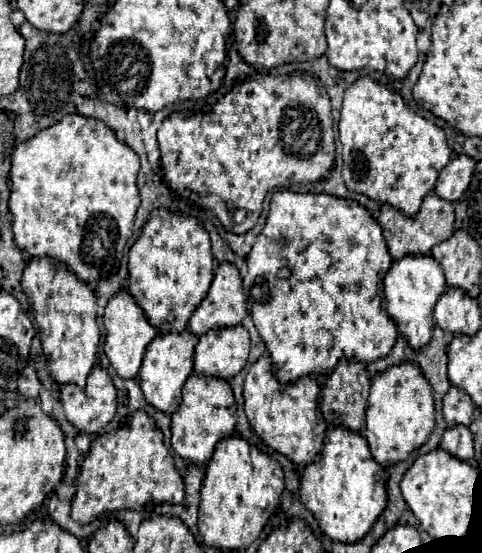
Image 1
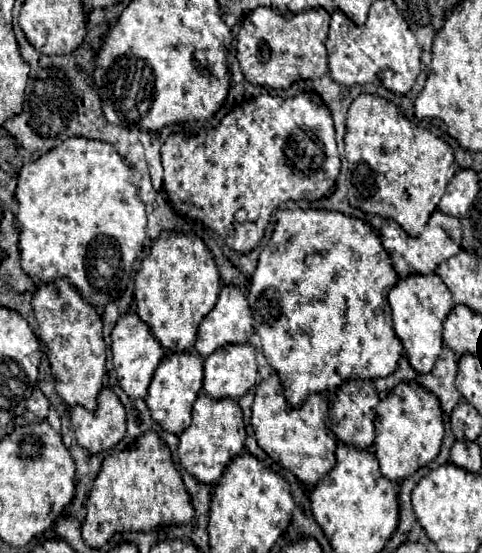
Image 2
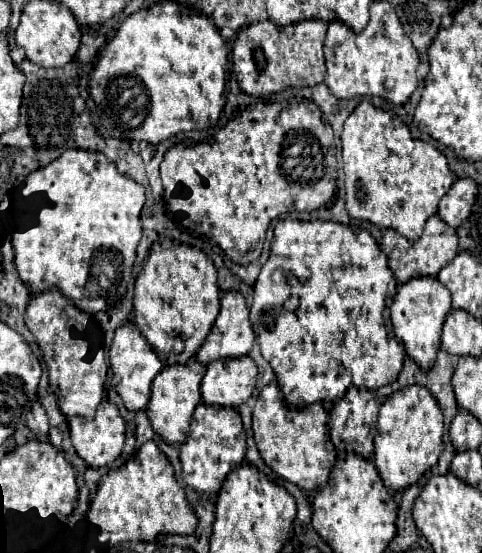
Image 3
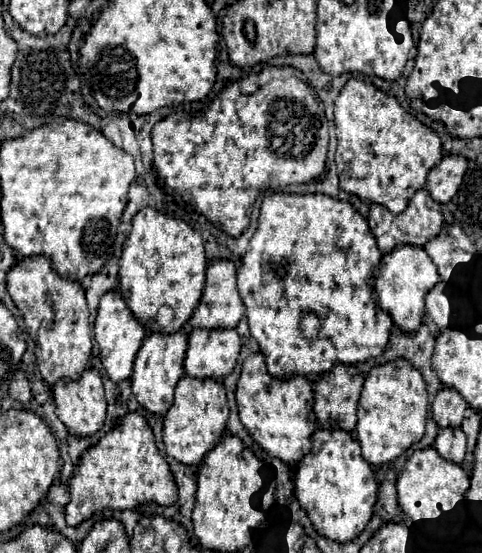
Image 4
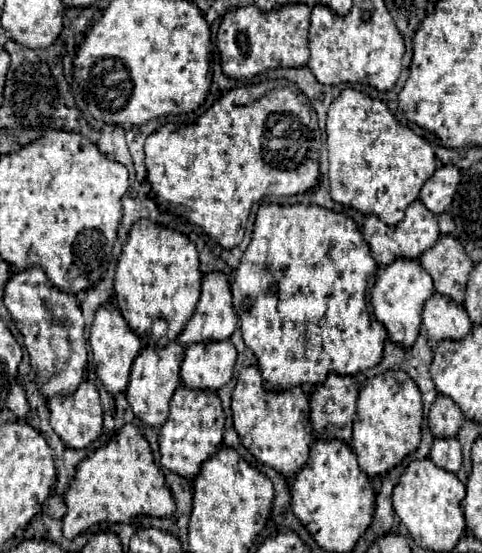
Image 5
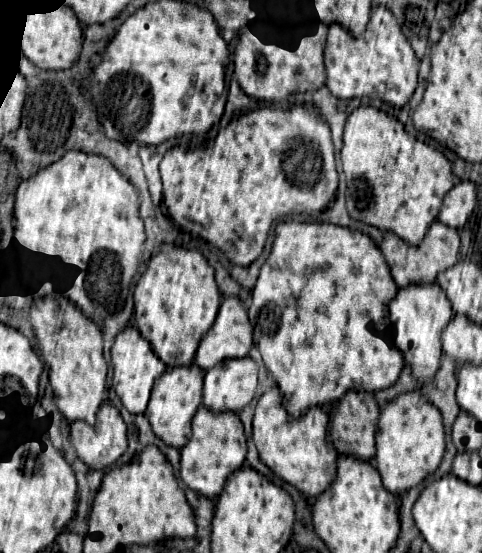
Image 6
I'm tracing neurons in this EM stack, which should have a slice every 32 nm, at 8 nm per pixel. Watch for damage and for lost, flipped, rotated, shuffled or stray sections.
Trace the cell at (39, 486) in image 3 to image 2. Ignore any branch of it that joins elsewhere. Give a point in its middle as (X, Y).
(30, 478)

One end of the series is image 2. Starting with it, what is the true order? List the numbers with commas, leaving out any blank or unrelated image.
2, 6, 1, 3, 5, 4

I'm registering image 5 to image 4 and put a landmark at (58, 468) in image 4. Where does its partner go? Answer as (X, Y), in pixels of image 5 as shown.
(54, 479)

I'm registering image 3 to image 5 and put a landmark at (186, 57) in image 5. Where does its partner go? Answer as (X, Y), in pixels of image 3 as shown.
(201, 73)

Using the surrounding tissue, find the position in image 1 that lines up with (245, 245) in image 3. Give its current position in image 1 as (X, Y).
(241, 214)

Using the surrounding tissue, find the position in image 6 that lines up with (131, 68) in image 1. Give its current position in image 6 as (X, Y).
(131, 102)

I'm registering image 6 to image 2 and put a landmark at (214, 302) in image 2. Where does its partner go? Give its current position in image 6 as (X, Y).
(214, 317)

